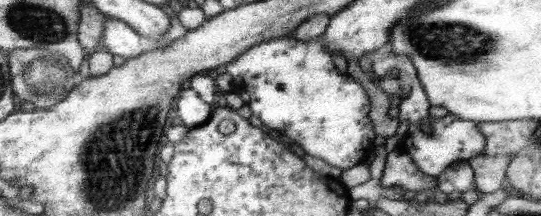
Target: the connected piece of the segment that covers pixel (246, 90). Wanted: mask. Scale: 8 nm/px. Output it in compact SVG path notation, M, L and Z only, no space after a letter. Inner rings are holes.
M292 34L262 41L244 51L235 61L226 65L226 69L232 77L233 91L241 96L245 106L250 107L252 114L259 117L264 126L276 134L293 139L306 154L319 157L344 172L363 163L375 152L376 133L369 116L372 105L367 92L351 76L343 76L335 68L331 56L321 37L313 41L301 41Z

